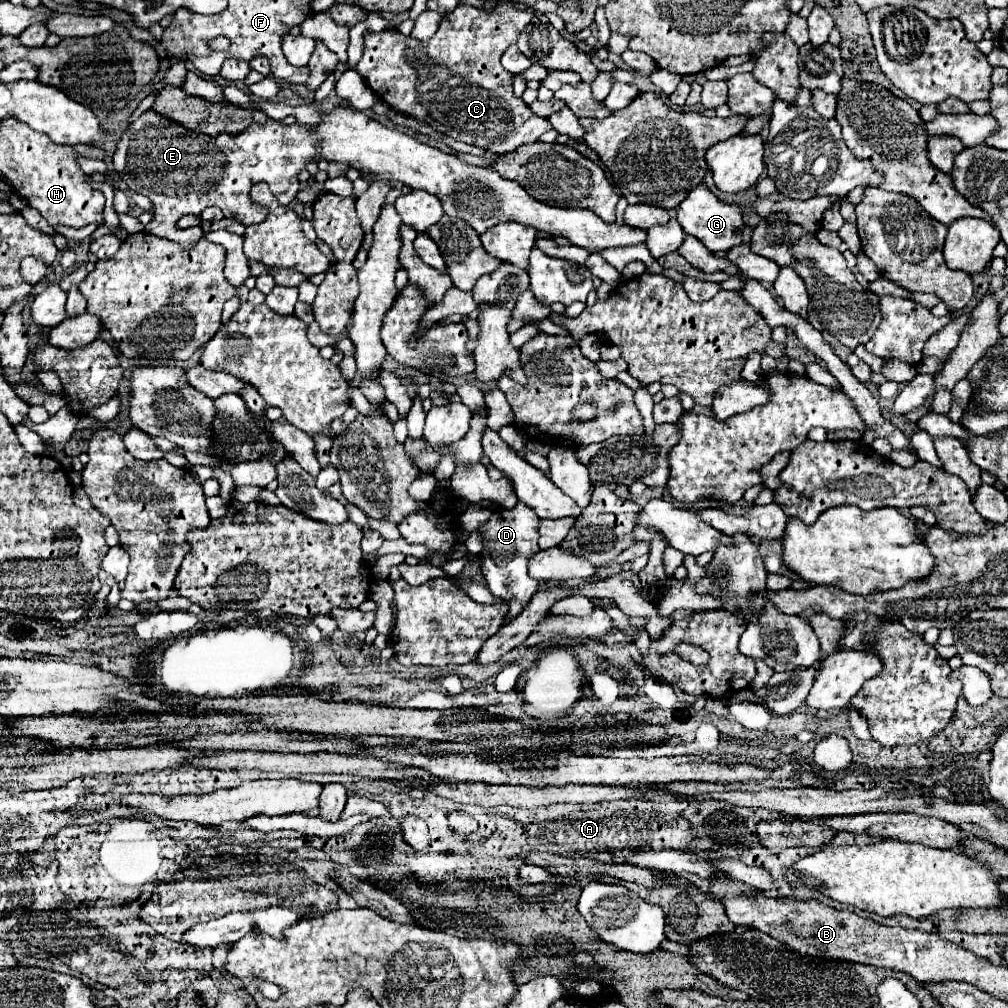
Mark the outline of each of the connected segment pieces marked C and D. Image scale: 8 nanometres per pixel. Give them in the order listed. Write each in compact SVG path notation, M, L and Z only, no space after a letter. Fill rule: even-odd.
M508 2L498 4L492 12L460 4L454 12L442 18L436 36L432 36L430 40L416 40L400 34L398 30L382 30L376 34L366 32L364 54L360 62L354 66L354 70L368 82L368 86L380 100L390 104L392 110L412 116L432 126L436 132L442 132L454 140L496 154L506 154L522 144L536 142L544 132L552 128L548 126L546 118L532 114L528 104L512 94L514 74L510 74L500 66L500 58L506 52L506 48L518 40L520 32L532 22L532 18L534 18L532 10L522 12L510 6Z
M518 502L510 510L498 506L498 510L492 512L488 522L478 528L478 532L484 536L480 558L482 558L482 574L484 574L486 586L494 596L506 600L508 604L504 622L516 618L528 606L532 596L538 592L540 582L528 576L528 560L540 550L538 528L540 528L540 518L524 502Z

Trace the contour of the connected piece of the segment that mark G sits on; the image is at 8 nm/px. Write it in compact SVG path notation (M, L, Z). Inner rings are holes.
M698 184L676 208L678 210L678 222L682 224L684 232L698 238L708 250L728 250L742 242L742 212L736 204L724 204L720 202L704 184Z

